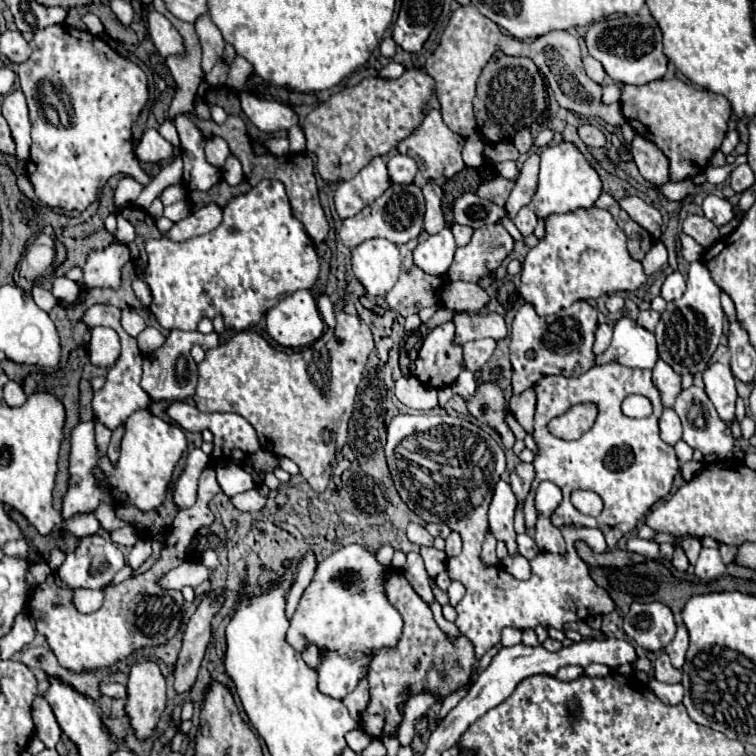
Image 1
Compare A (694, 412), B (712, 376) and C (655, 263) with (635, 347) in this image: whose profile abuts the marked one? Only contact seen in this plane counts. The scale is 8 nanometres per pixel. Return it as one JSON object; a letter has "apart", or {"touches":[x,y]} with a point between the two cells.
{"A":"apart","B":"apart","C":"apart"}

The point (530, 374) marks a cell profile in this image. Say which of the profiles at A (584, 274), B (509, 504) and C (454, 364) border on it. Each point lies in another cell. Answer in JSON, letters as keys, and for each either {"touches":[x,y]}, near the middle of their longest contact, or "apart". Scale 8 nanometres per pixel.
{"A":{"touches":[558,311]},"B":"apart","C":"apart"}

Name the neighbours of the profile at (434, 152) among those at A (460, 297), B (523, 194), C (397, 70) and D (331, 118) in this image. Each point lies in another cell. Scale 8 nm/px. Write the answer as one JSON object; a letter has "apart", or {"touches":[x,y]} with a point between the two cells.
{"A":"apart","B":"apart","C":"apart","D":{"touches":[411,132]}}

